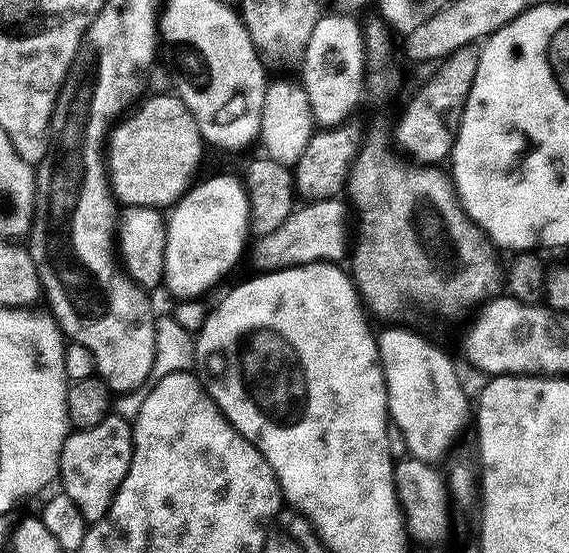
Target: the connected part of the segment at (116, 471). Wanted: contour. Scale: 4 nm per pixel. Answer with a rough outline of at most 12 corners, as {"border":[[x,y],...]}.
{"border":[[116,415],[70,432],[59,485],[102,521],[131,467],[133,427]]}

